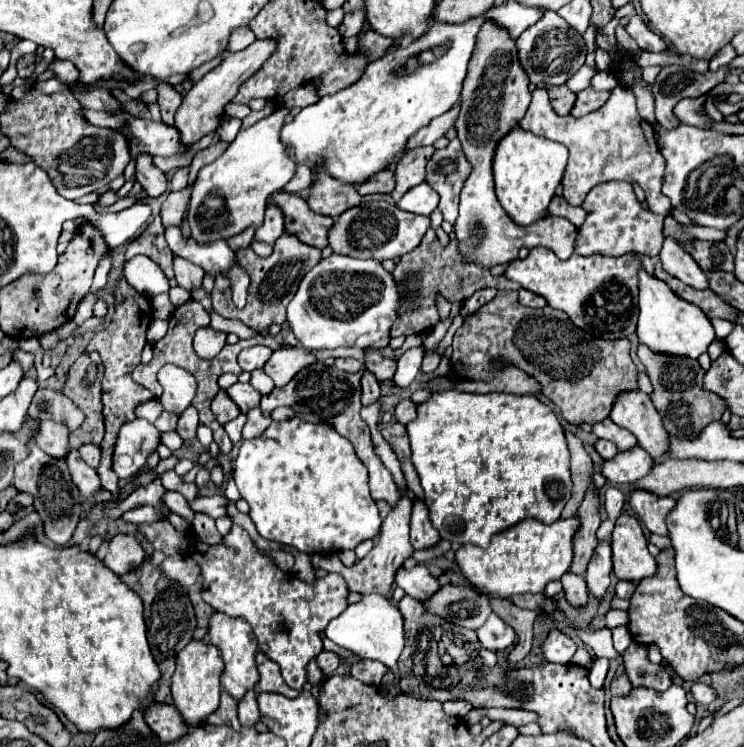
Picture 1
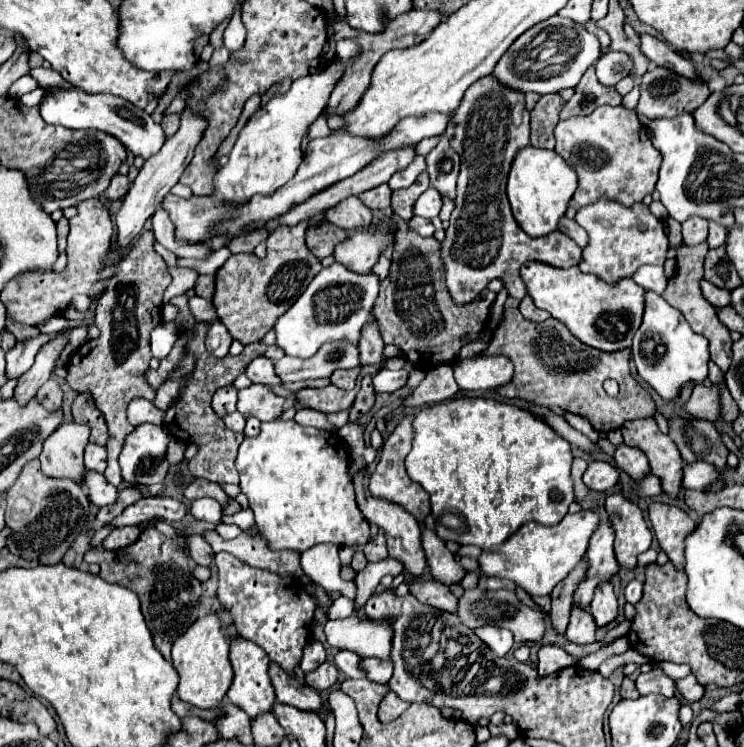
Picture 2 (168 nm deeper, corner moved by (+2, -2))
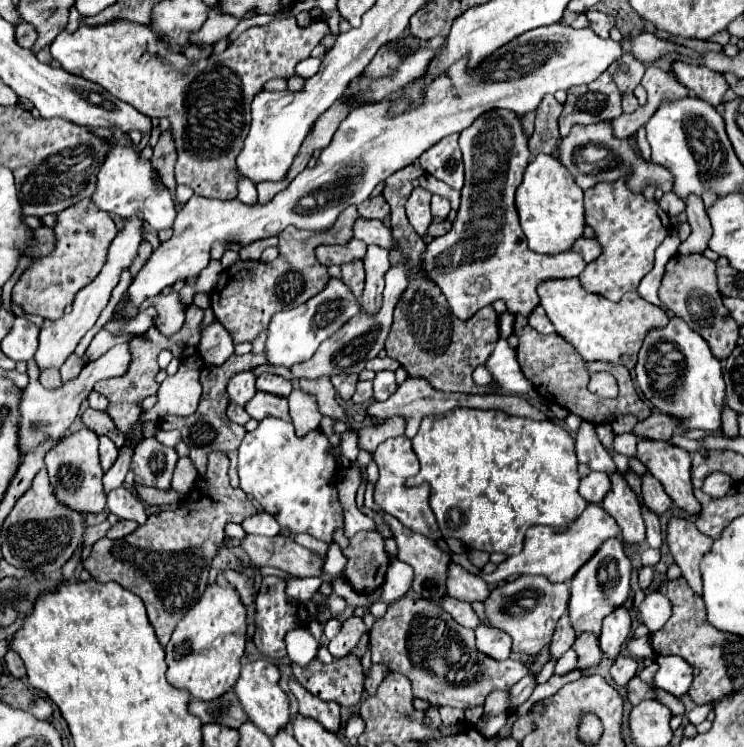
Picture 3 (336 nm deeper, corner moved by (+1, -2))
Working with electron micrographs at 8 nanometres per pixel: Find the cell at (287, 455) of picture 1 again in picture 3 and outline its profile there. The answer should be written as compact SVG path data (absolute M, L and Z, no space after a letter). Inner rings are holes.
M266 417L254 431L246 433L238 451L240 489L272 513L280 527L288 527L292 535L310 533L326 543L332 543L332 533L344 525L334 485L336 471L336 461L328 453L328 439L320 429L296 437L292 423L274 417Z

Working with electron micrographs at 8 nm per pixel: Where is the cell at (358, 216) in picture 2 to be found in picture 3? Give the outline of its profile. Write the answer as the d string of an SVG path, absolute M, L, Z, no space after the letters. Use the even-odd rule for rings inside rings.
M358 217L358 221L354 223L354 237L364 241L366 245L376 243L384 249L392 249L396 247L396 239L392 239L392 231L382 223L382 221L368 221Z

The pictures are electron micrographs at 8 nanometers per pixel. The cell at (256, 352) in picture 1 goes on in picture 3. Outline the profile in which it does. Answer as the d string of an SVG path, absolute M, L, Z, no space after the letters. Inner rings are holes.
M262 373L262 375L256 379L256 389L258 389L258 391L264 391L264 393L270 393L270 395L288 397L290 391L292 391L292 383L286 381L284 377L280 377L280 375Z

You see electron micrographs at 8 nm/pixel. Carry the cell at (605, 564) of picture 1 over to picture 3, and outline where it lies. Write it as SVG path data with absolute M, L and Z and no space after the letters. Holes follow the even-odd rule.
M620 607L604 619L600 635L602 653L608 659L616 659L622 653L630 635L632 635L632 617L624 607Z

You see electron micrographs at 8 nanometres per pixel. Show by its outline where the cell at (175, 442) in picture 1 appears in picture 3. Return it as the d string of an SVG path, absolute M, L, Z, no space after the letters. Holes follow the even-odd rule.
M180 457L174 477L172 477L172 489L178 491L180 495L186 495L196 483L196 479L198 479L198 471L194 469L192 461L188 457Z

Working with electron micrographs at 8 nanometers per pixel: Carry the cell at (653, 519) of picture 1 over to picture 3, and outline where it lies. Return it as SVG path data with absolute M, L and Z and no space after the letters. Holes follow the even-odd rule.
M670 519L668 523L668 547L676 565L682 569L682 577L688 581L696 595L702 595L700 559L712 549L712 539L696 529L692 519Z

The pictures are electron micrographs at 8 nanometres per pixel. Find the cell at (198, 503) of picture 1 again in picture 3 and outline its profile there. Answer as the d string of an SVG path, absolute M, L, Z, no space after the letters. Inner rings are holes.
M110 515L106 521L102 521L100 525L94 525L94 527L86 527L84 529L84 535L82 535L82 547L88 547L88 545L94 545L98 539L102 539L106 535L106 531L118 521L116 515Z

